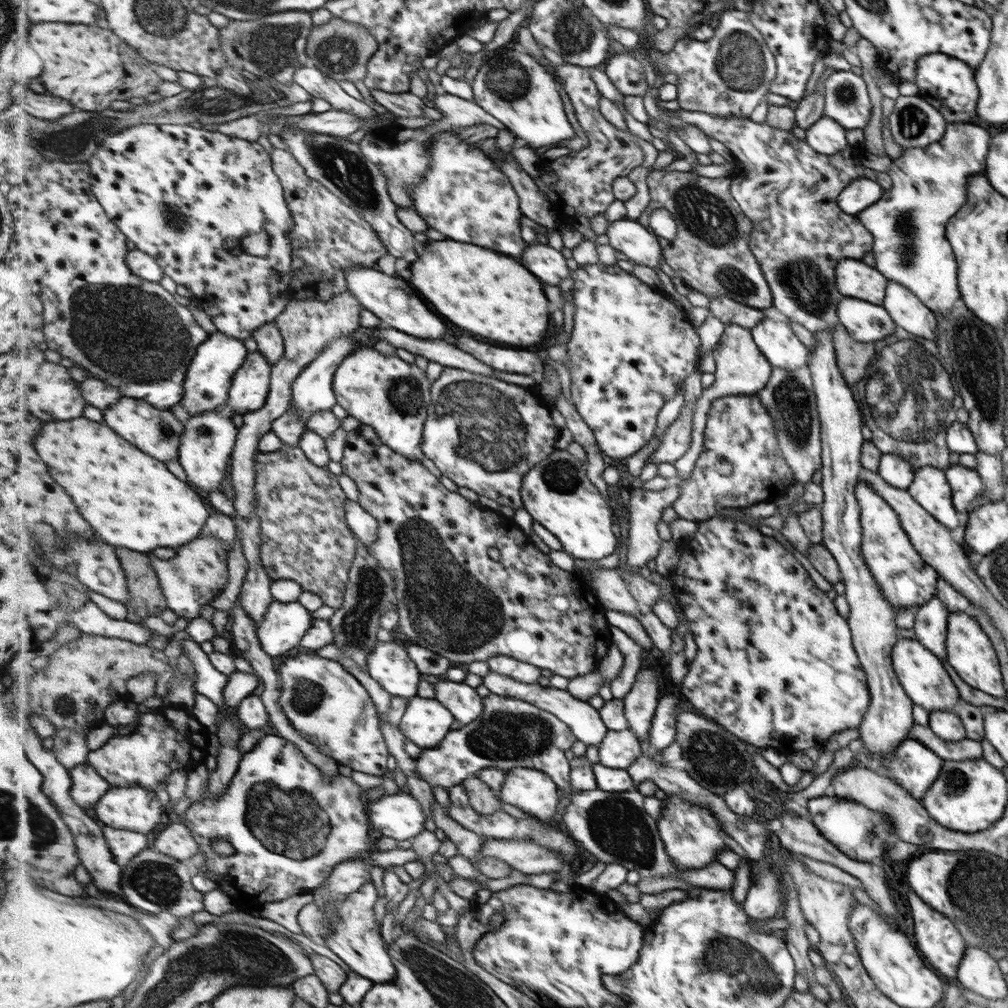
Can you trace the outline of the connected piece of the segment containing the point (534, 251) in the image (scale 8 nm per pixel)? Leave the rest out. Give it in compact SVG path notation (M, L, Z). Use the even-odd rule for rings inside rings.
M542 243L531 244L523 254L529 270L535 276L541 276L541 280L559 284L561 280L571 276L571 270L567 266L567 259L559 250Z

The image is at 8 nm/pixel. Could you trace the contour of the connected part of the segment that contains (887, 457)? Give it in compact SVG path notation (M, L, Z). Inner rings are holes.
M882 453L876 470L888 485L901 490L911 484L914 471L913 462L893 453Z

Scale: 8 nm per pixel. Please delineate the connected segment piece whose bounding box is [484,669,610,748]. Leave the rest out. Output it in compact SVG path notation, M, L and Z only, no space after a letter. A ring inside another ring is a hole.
M490 669L489 673L484 677L484 685L498 696L528 702L536 705L541 710L555 714L572 728L573 734L575 734L579 741L589 746L599 748L600 744L605 740L607 733L610 731L607 729L607 726L603 724L597 708L593 708L588 702L574 698L567 689L560 690L559 688L550 686L541 686L539 683L525 684L509 676L493 672Z

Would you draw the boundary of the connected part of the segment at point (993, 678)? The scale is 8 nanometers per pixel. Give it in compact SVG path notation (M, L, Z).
M949 612L946 622L945 652L947 664L950 664L957 676L975 690L981 690L993 698L1004 698L1006 694L1001 674L999 658L989 641L987 634L981 630L979 622L962 612Z

